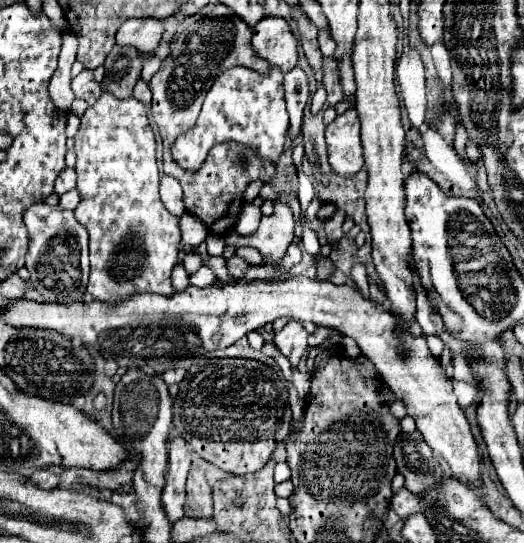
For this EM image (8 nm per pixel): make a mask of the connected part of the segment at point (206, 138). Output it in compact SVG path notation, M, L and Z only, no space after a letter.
M236 65L216 77L212 89L206 93L200 117L192 131L184 133L174 143L174 159L184 169L198 169L206 159L210 147L222 141L236 141L250 147L258 157L272 161L278 167L284 151L284 131L288 127L288 111L282 89L282 73L270 65L270 73L254 73L254 69Z

